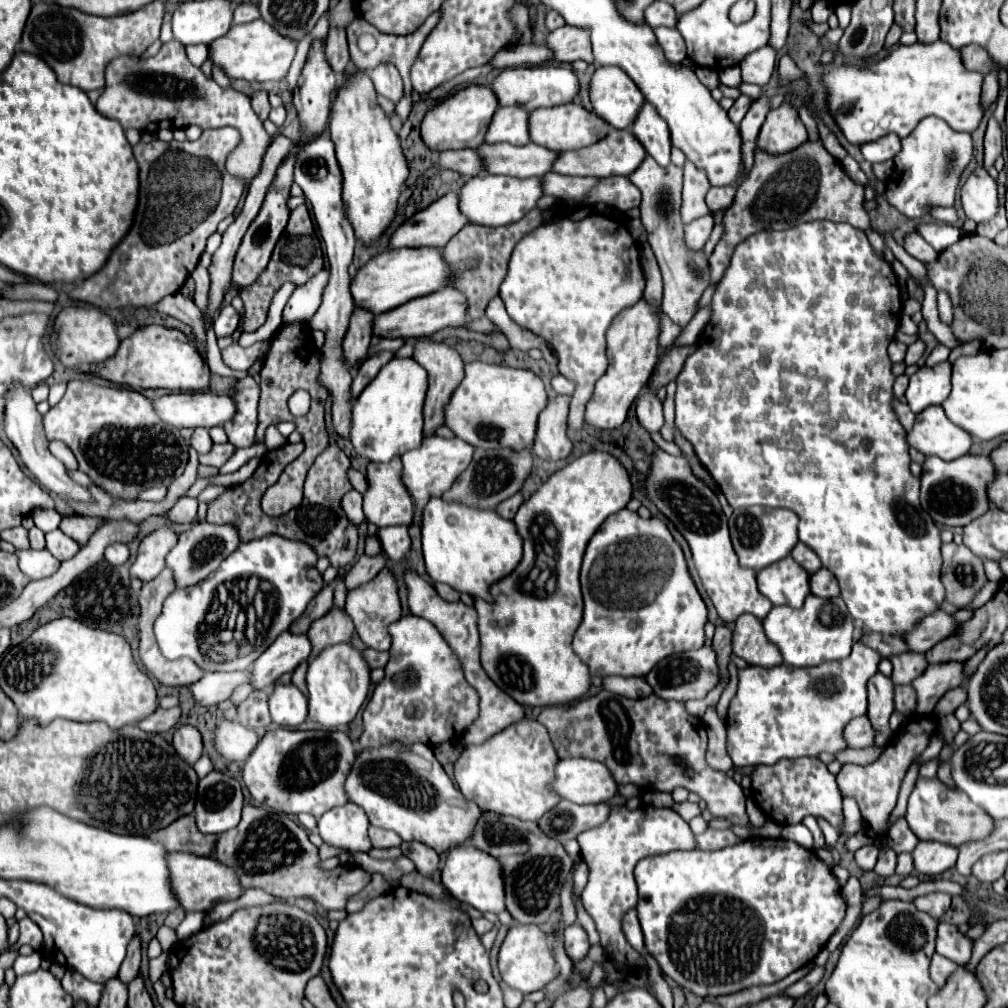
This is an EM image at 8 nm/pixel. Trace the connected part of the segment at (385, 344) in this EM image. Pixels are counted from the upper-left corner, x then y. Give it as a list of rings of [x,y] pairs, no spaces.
[[[398,338],[398,340],[382,340],[376,348],[370,348],[368,356],[370,356],[370,354],[374,354],[374,352],[378,352],[378,350],[392,350],[392,352],[396,352],[398,348],[402,348],[402,346],[404,346],[404,342],[406,342],[406,340],[402,340],[402,338]]]

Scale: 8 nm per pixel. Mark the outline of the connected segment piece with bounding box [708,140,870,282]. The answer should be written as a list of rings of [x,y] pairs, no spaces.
[[[808,140],[794,152],[784,152],[784,156],[764,156],[764,152],[756,152],[756,164],[752,166],[752,172],[748,172],[748,176],[742,180],[736,190],[734,204],[724,214],[726,234],[708,258],[712,282],[722,278],[734,248],[760,230],[788,230],[802,222],[824,218],[868,230],[870,220],[862,202],[862,186],[854,184],[846,176],[842,164],[822,146],[820,140]]]

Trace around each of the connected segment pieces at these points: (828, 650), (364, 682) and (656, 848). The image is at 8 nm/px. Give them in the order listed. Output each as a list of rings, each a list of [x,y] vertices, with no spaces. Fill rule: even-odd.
[[[808,594],[800,610],[774,606],[762,624],[768,640],[780,648],[784,664],[790,666],[818,666],[828,660],[848,658],[854,642],[854,620],[846,614],[846,604],[840,596],[834,600],[824,600]]]
[[[334,644],[324,648],[318,658],[308,660],[306,684],[310,692],[308,718],[324,728],[338,728],[352,722],[364,704],[370,688],[370,668],[360,650],[356,650],[352,644]]]
[[[614,806],[610,818],[602,826],[578,836],[578,844],[582,850],[582,858],[590,868],[588,884],[582,890],[582,904],[596,922],[608,960],[618,962],[628,974],[646,974],[648,966],[644,962],[644,956],[628,944],[622,932],[622,916],[638,902],[638,888],[632,872],[638,860],[646,856],[666,854],[672,850],[694,850],[696,838],[688,822],[672,808],[642,806],[636,810],[628,810],[624,806]]]

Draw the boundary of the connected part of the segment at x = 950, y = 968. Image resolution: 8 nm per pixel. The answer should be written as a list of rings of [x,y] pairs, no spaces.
[[[934,954],[932,956],[932,962],[930,962],[930,978],[934,980],[936,986],[944,986],[948,976],[956,970],[956,962],[948,960],[946,956],[940,956],[940,954]]]

